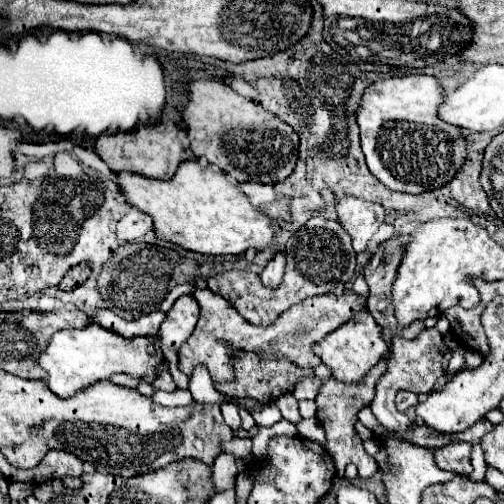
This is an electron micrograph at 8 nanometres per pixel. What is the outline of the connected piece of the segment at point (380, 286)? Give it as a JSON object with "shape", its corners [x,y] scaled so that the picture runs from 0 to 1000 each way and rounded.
{"shape":[[[770,472],[762,480],[750,484],[750,492],[742,496],[742,504],[734,508],[730,524],[722,528],[722,552],[730,560],[730,571],[734,571],[734,587],[730,587],[730,615],[734,623],[742,627],[742,635],[758,647],[762,655],[762,671],[766,679],[774,679],[778,667],[802,667],[802,671],[825,671],[837,655],[841,655],[841,639],[817,639],[813,647],[806,651],[794,651],[786,631],[782,631],[782,607],[778,607],[778,563],[786,556],[786,544],[790,544],[790,528],[798,520],[798,508],[802,508],[802,480],[794,480],[790,472]]]}

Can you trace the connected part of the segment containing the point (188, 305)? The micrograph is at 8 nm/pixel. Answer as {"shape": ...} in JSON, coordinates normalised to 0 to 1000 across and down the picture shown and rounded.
{"shape":[[[361,587],[345,599],[345,607],[329,623],[329,635],[317,643],[313,667],[321,675],[321,698],[333,714],[337,740],[355,772],[373,770],[375,750],[353,732],[353,690],[385,659],[393,627],[393,599],[381,587]]]}

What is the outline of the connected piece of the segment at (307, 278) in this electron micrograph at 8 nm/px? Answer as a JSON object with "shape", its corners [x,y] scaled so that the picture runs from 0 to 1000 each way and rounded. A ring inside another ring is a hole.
{"shape":[[[615,433],[587,464],[571,472],[575,488],[575,520],[567,524],[563,556],[552,571],[532,571],[516,560],[516,548],[488,536],[456,536],[413,552],[413,571],[425,583],[437,583],[452,599],[468,607],[480,631],[492,631],[496,643],[536,647],[563,615],[607,595],[627,583],[663,579],[671,563],[687,563],[706,536],[706,500],[698,492],[698,476],[679,456],[667,437],[647,433]]]}

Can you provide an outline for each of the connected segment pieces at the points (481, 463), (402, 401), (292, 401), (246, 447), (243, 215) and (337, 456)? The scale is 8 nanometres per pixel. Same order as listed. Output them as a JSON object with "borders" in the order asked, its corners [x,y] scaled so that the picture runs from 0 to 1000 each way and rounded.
{"borders":[[[[940,881],[935,899],[938,937],[929,944],[937,954],[958,954],[966,921],[960,913],[960,895],[952,881]]],[[[806,774],[790,778],[790,786],[786,786],[786,810],[790,810],[790,817],[806,817],[806,813],[821,810],[825,802],[829,802],[829,786],[821,778],[806,778]]],[[[563,782],[556,794],[548,794],[548,806],[552,806],[552,813],[560,817],[560,825],[563,825],[567,833],[575,833],[575,837],[583,837],[583,841],[595,833],[591,798],[587,798],[587,790],[583,790],[579,782]]],[[[460,869],[456,877],[444,877],[440,881],[440,897],[452,897],[452,901],[464,901],[472,909],[484,909],[492,905],[500,893],[500,873],[496,869]]],[[[389,317],[361,321],[353,329],[353,341],[337,357],[302,357],[278,345],[262,341],[234,341],[230,365],[238,381],[246,385],[250,401],[286,425],[302,429],[306,437],[306,464],[313,476],[341,480],[357,492],[393,500],[393,504],[480,504],[492,492],[524,496],[540,484],[540,452],[528,425],[520,425],[512,413],[504,413],[488,385],[480,385],[460,357],[448,353],[448,345],[425,329],[397,329]]],[[[766,710],[746,722],[710,762],[679,762],[671,754],[655,754],[647,758],[647,766],[635,770],[631,786],[627,786],[627,802],[631,802],[631,837],[635,845],[647,853],[647,893],[655,897],[655,905],[663,915],[667,940],[681,946],[685,929],[690,921],[706,921],[710,925],[710,948],[738,948],[750,933],[746,913],[722,893],[714,865],[702,853],[702,837],[706,837],[706,817],[718,806],[730,806],[742,790],[742,766],[750,758],[750,750],[762,742],[762,726],[766,726]]]]}

